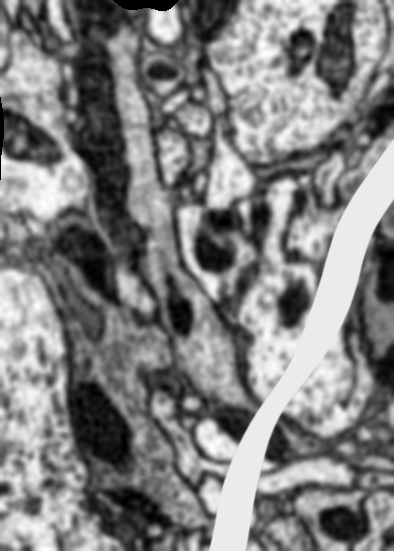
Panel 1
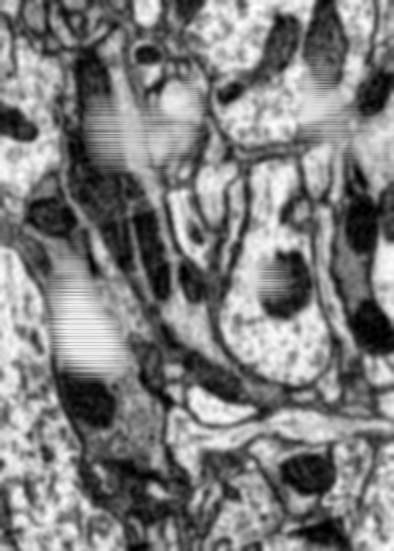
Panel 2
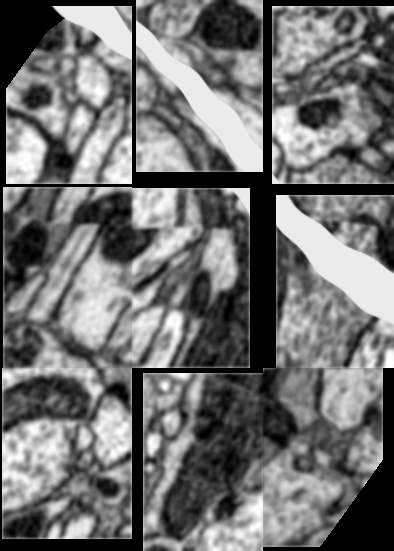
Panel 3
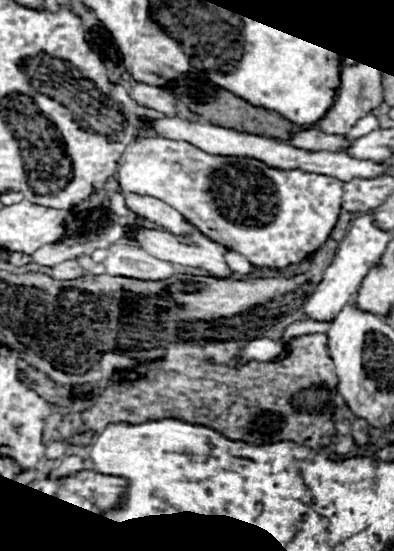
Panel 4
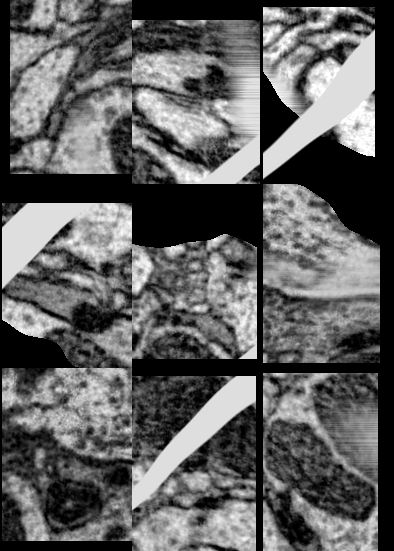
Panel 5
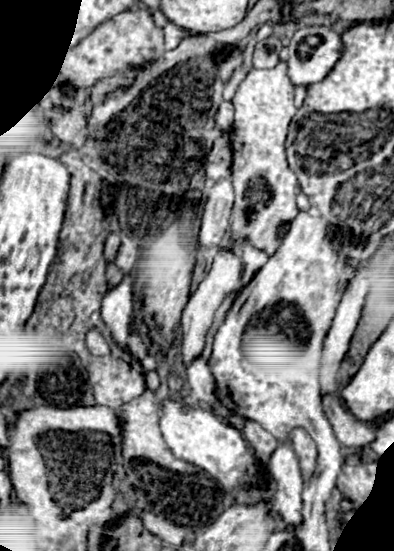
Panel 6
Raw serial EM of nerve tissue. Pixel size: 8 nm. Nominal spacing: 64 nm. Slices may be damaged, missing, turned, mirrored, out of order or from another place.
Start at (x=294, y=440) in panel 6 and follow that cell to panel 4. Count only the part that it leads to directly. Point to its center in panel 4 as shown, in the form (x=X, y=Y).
(x=379, y=145)

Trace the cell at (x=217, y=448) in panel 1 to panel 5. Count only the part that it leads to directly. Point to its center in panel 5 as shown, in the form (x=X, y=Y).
(x=38, y=91)

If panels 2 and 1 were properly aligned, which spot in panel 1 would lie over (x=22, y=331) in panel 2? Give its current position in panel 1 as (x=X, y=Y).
(x=41, y=356)

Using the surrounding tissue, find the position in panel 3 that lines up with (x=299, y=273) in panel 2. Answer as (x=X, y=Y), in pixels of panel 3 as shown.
(x=120, y=234)

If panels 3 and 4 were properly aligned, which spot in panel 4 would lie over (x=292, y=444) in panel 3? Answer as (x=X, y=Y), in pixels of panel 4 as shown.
(x=67, y=413)

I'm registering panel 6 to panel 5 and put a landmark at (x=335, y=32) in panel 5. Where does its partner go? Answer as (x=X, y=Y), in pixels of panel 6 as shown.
(x=317, y=382)

